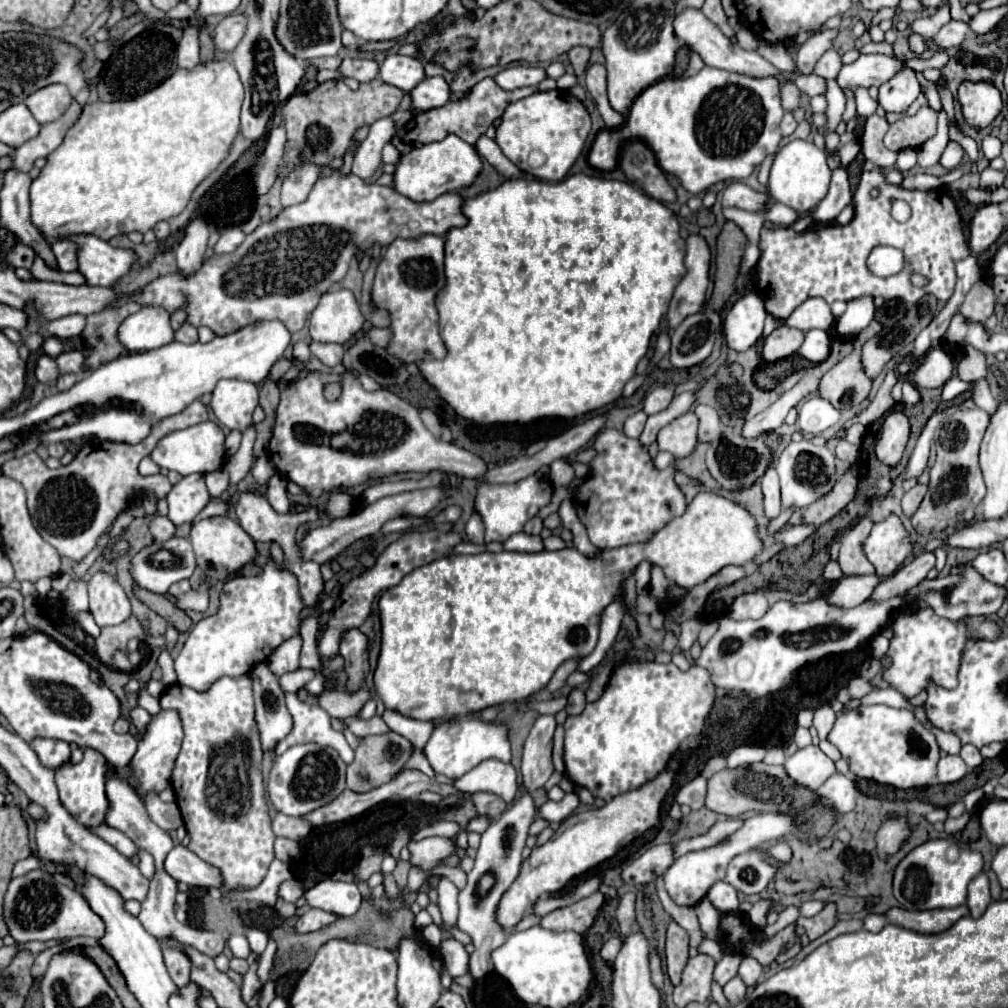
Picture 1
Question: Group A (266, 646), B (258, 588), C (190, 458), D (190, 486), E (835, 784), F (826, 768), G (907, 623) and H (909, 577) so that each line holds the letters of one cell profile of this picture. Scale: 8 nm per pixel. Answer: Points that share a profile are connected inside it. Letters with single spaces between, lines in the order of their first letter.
A B
C
D
E
F
G
H

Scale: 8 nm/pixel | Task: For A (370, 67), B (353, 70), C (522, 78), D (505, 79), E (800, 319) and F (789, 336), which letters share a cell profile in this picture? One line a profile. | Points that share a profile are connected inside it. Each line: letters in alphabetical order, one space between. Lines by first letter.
A B
C D
E
F

